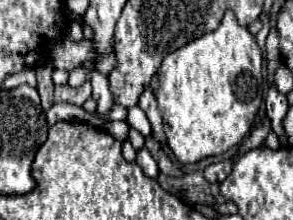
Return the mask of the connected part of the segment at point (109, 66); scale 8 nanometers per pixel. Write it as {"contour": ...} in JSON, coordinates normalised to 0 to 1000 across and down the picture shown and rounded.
{"contour":[[[379,232],[365,259],[345,259],[345,268],[338,268],[338,286],[324,295],[324,314],[331,314],[345,341],[372,350],[372,332],[392,314],[392,295],[399,295],[399,268],[392,268],[392,232]]]}

